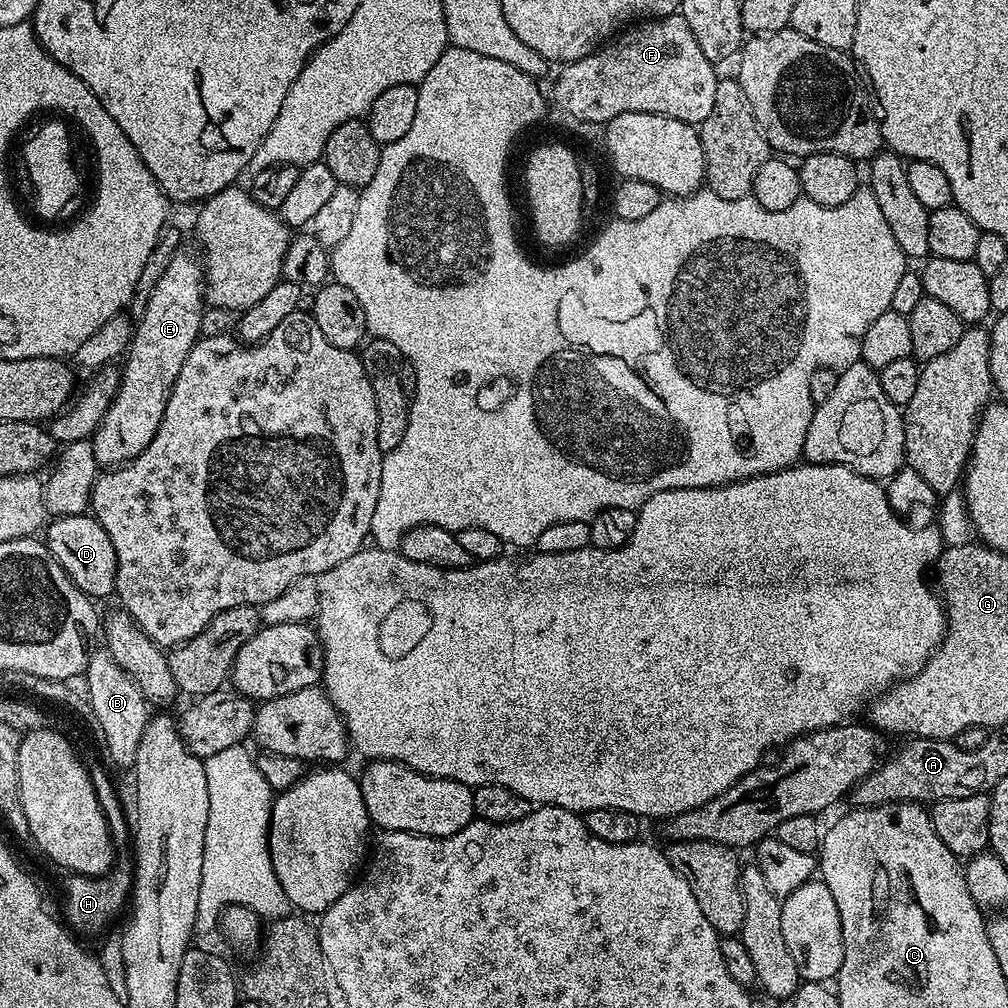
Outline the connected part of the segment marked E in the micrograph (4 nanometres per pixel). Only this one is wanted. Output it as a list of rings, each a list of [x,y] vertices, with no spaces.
[[[187,250],[176,252],[162,278],[158,278],[158,286],[149,294],[144,315],[135,325],[131,345],[122,360],[118,394],[110,410],[106,410],[106,418],[102,418],[98,430],[90,437],[94,458],[101,469],[118,468],[138,458],[150,446],[154,434],[158,434],[178,370],[182,370],[186,354],[201,339],[205,307],[206,277],[201,257],[191,256]]]

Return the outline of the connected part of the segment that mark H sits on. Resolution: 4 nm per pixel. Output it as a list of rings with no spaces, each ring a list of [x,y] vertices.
[[[87,757],[88,777],[94,786],[98,806],[106,818],[108,834],[115,849],[111,868],[100,876],[83,876],[77,872],[65,875],[64,889],[60,892],[60,912],[63,923],[75,933],[94,934],[104,929],[120,911],[125,911],[132,894],[132,883],[136,880],[134,859],[134,836],[130,831],[130,816],[124,813],[124,804],[116,793],[116,784],[110,773],[104,769],[105,761],[98,757]]]

